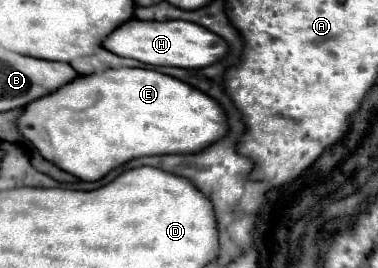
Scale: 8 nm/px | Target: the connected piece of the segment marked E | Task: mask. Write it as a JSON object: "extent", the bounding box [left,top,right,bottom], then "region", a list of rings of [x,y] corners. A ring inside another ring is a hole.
{"extent":[17,68,229,180],"region":[[[109,68],[95,74],[77,76],[57,92],[29,102],[17,118],[17,130],[47,162],[81,180],[99,180],[109,170],[139,156],[197,152],[197,148],[205,148],[209,140],[225,136],[229,126],[223,108],[213,98],[207,98],[201,90],[177,78],[149,68]]]}

